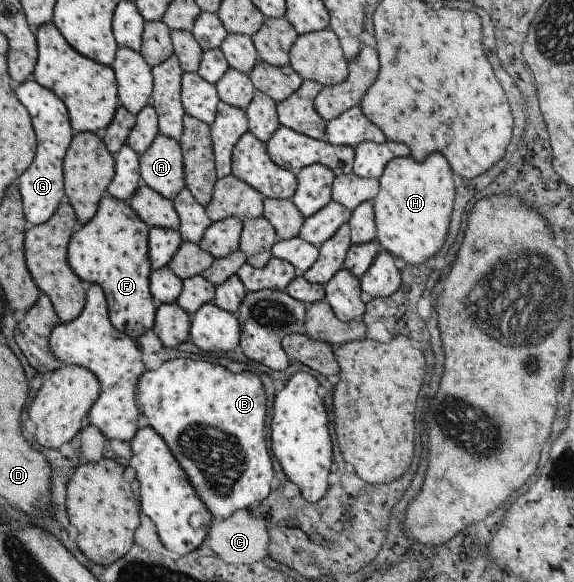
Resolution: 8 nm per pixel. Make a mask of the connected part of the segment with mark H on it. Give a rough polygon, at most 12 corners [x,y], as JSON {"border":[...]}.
{"border":[[442,153],[390,160],[372,200],[382,249],[440,252],[455,204]]}

